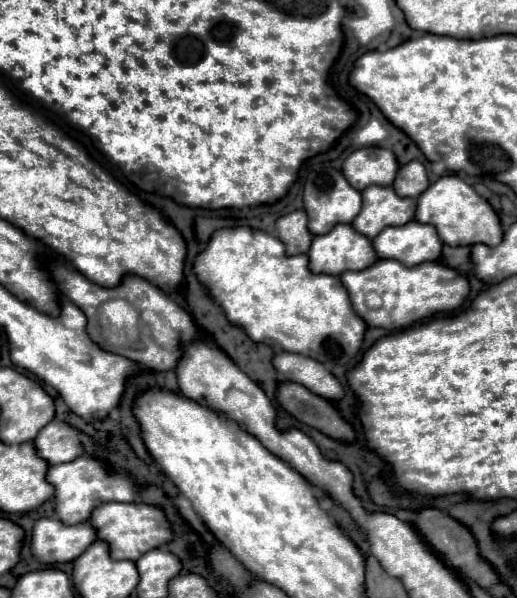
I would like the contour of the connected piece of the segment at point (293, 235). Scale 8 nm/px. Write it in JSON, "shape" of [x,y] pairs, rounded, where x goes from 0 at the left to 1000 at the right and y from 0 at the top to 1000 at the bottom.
{"shape":[[[573,351],[538,365],[534,381],[557,428],[596,425],[596,415],[603,411],[603,391],[596,388],[596,361],[588,351]]]}

